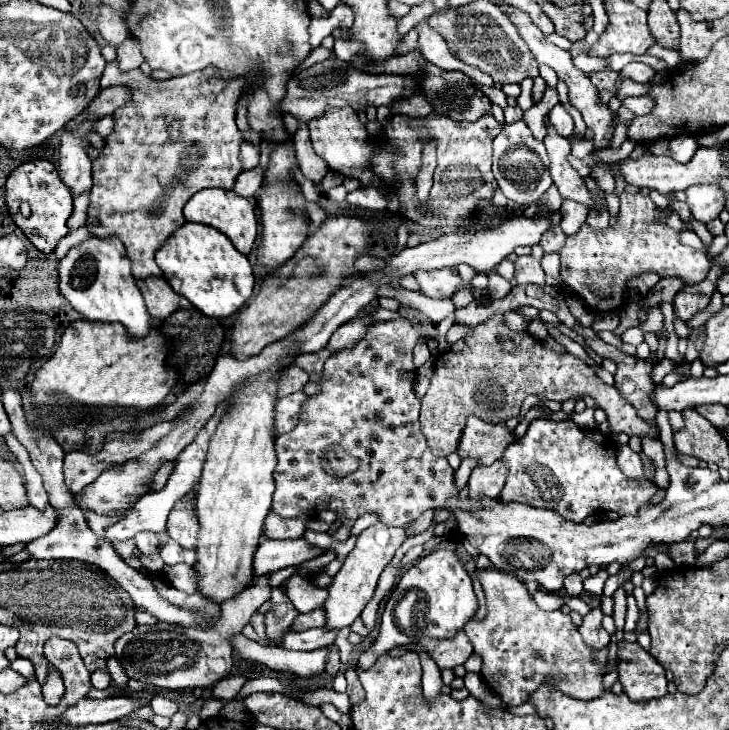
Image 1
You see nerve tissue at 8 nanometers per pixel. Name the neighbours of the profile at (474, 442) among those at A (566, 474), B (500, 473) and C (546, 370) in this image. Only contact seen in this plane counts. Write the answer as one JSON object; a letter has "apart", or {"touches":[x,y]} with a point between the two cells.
{"A":{"touches":[506,448]},"B":{"touches":[489,464]},"C":{"touches":[477,417]}}

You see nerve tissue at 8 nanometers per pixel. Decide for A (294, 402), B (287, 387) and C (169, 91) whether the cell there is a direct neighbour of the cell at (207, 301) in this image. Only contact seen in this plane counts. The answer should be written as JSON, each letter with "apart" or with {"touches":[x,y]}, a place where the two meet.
{"A":"apart","B":"apart","C":{"touches":[162,245]}}

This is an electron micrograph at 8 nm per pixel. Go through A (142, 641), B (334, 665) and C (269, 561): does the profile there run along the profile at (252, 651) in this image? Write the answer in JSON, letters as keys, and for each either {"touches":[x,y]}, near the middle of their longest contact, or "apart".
{"A":{"touches":[231,638]},"B":{"touches":[326,659]},"C":"apart"}

